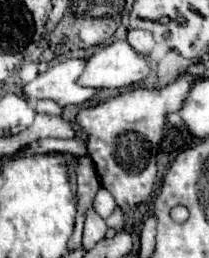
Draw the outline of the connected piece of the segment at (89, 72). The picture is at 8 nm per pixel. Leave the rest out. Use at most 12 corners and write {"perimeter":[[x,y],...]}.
{"perimeter":[[127,42],[87,58],[77,84],[95,90],[133,86],[151,72]]}

